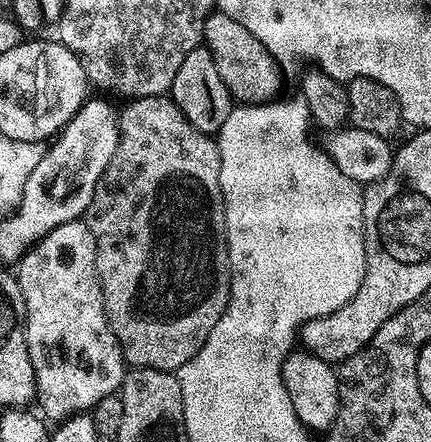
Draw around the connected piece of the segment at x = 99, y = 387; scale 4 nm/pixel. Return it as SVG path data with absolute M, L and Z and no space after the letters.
M87 220L71 221L70 223L62 223L62 227L54 227L54 231L50 231L42 240L37 241L20 258L18 268L20 268L20 273L18 272L20 290L24 296L24 306L28 312L24 322L24 334L26 335L26 343L28 344L28 354L34 367L34 379L36 380L35 404L37 406L40 405L41 410L39 409L39 412L52 423L66 421L70 417L75 417L78 413L88 413L99 401L113 396L119 390L121 383L124 381L126 362L120 350L118 339L110 327L108 316L104 310L104 296L100 290L100 280L96 274L96 244L94 243L94 235L90 231Z

